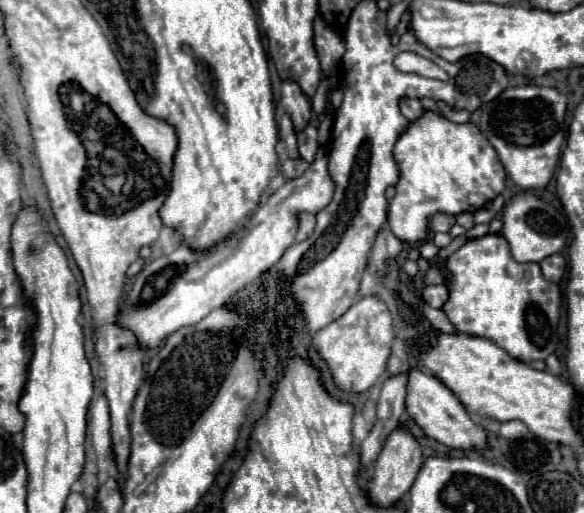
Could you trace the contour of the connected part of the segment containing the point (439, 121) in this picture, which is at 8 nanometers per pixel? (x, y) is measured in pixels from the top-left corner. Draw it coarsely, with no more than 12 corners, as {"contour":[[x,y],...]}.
{"contour":[[432,111],[394,151],[388,227],[424,241],[436,213],[482,209],[506,171],[476,125]]}

